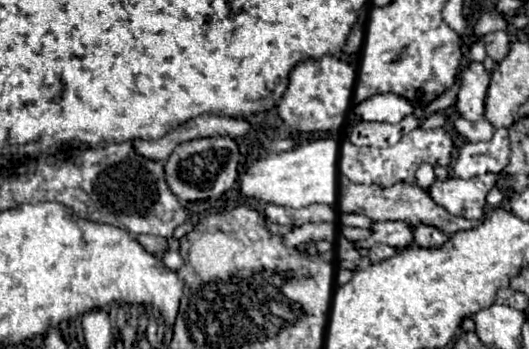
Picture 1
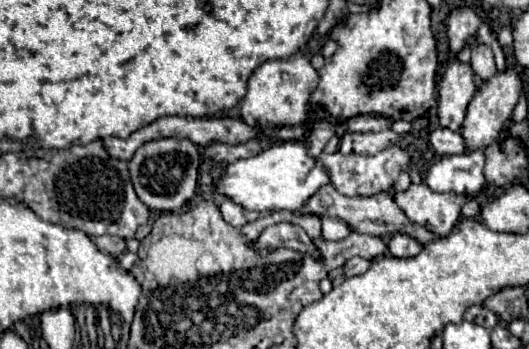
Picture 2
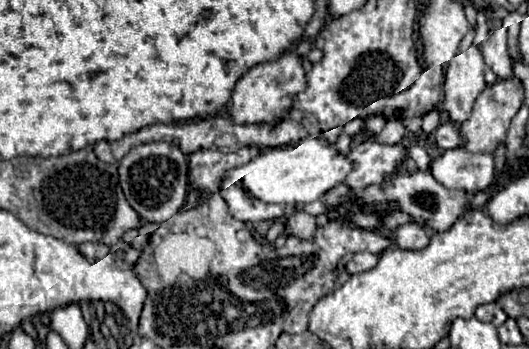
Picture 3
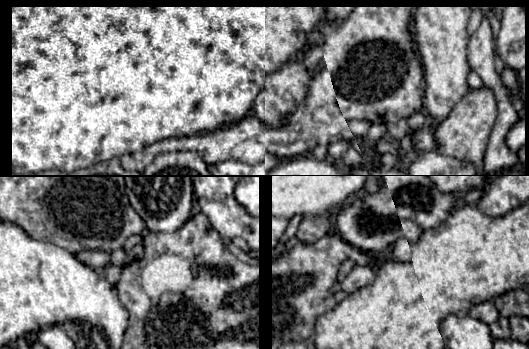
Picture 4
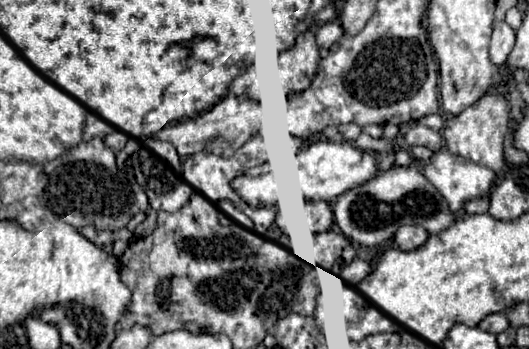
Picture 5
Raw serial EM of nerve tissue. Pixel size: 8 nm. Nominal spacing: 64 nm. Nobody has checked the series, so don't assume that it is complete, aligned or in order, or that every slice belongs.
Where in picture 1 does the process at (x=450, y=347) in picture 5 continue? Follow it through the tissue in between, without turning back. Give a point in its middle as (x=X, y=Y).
(x=499, y=327)

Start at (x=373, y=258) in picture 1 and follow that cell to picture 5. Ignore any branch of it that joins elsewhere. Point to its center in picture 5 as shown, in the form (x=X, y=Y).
(x=357, y=270)

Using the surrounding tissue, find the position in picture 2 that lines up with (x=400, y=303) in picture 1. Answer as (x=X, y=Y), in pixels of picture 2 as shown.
(x=375, y=315)

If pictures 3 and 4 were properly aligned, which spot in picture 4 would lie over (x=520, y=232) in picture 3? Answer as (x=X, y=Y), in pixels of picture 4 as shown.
(x=515, y=228)

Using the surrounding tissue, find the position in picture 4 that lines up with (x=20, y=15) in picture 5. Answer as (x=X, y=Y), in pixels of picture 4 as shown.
(x=61, y=12)

